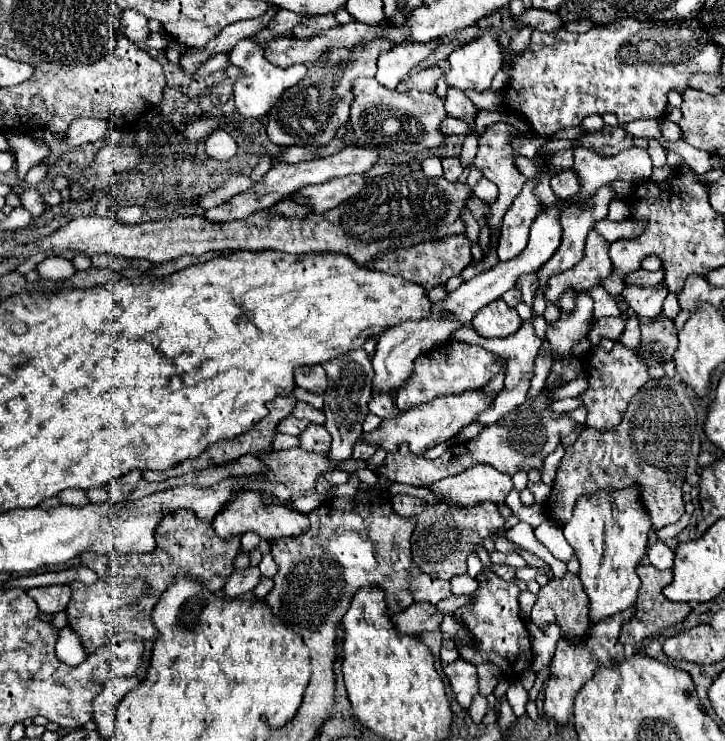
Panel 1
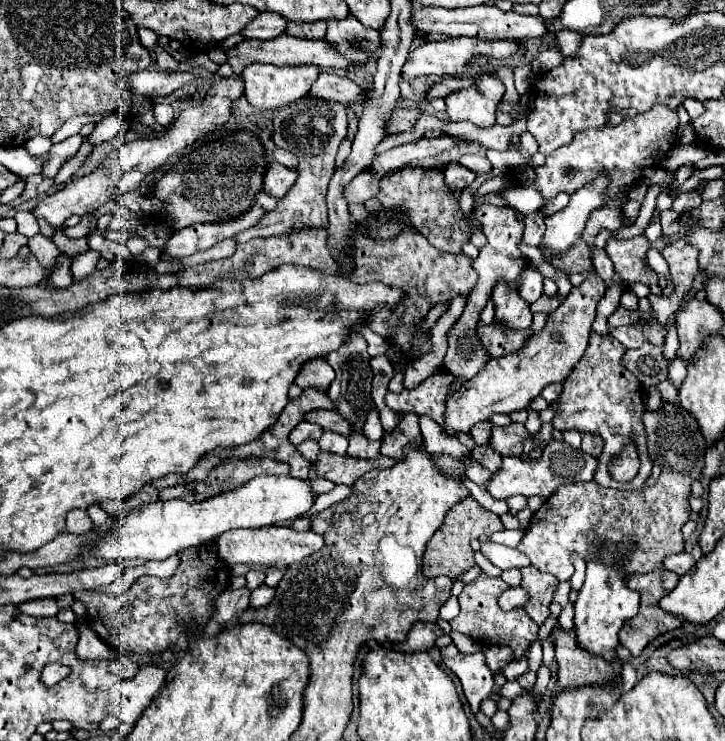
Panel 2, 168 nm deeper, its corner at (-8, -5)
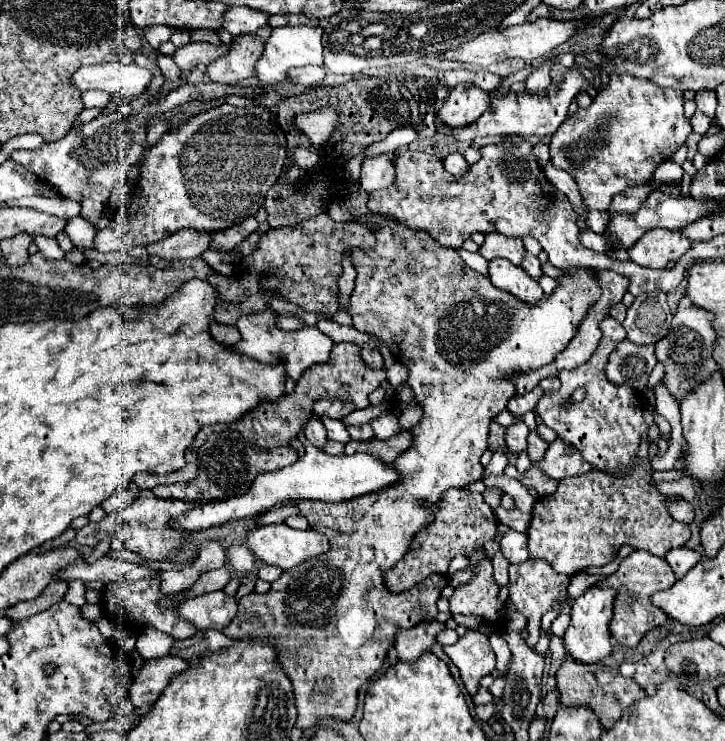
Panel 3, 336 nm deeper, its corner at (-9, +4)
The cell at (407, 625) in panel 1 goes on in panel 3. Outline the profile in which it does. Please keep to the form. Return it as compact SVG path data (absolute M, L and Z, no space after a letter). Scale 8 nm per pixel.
M424 621L412 629L400 631L396 635L396 651L400 661L412 661L418 659L422 653L430 651L430 647L436 643L436 635L444 629L438 621Z

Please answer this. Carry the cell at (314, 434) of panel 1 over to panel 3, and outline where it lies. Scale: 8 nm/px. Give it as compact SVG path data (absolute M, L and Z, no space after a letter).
M322 417L322 423L328 431L328 439L330 441L340 441L340 443L348 443L350 441L350 435L344 427L344 423L340 419L332 419L332 417Z

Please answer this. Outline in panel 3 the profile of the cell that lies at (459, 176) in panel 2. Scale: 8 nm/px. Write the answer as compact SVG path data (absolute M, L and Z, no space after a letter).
M450 153L446 159L444 159L444 167L446 167L446 171L448 173L452 173L452 175L464 175L468 169L470 169L470 165L466 163L466 159L460 155L460 153Z

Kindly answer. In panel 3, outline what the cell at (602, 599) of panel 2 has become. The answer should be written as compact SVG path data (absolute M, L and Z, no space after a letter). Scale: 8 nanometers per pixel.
M590 587L586 593L582 593L574 605L570 607L570 625L564 633L564 649L566 655L572 657L576 663L600 663L610 651L610 621L612 621L612 601L614 601L614 593L612 589L600 589L600 587Z

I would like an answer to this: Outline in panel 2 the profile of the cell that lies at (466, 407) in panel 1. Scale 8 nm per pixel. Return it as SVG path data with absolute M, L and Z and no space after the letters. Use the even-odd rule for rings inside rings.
M591 274L581 286L573 286L571 294L559 304L555 312L549 314L549 322L543 332L531 338L521 350L515 354L507 354L495 360L489 360L485 368L471 380L463 382L463 386L447 398L447 408L443 416L441 430L447 436L469 434L469 430L477 422L489 420L493 414L511 414L513 410L525 410L531 404L531 398L537 398L547 384L563 382L567 374L571 374L573 366L583 356L589 344L591 324L595 320L595 308L601 296L605 294L605 284L597 274ZM551 330L561 332L563 340L551 340Z

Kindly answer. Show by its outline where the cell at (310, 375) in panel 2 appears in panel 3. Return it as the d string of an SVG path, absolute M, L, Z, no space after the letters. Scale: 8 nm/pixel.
M270 309L240 317L236 327L242 335L242 339L234 345L236 353L242 353L246 357L254 357L256 361L262 361L266 365L284 363L286 375L292 381L296 381L300 377L300 373L304 373L304 369L308 369L310 365L328 361L330 349L334 345L330 337L326 337L324 333L318 331L318 327L302 327L302 329L294 329L294 331L284 331L284 329L276 327L276 313Z

